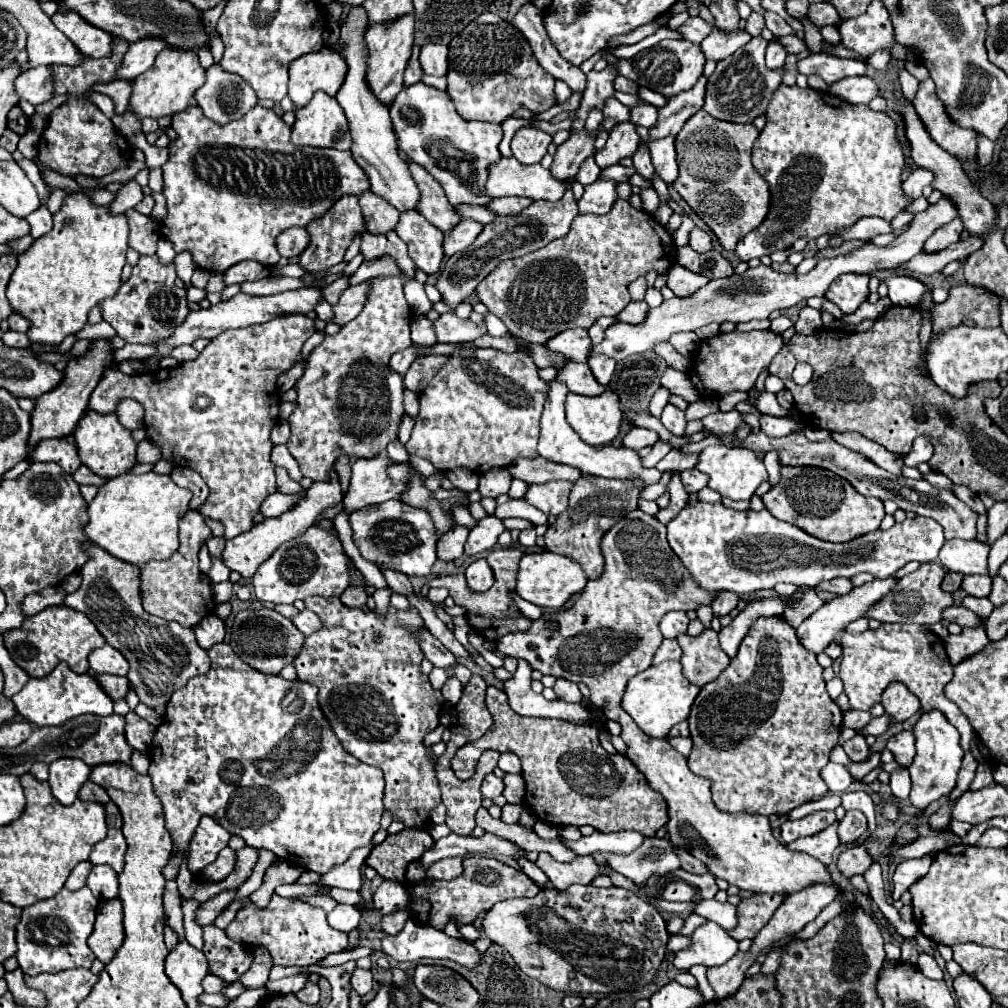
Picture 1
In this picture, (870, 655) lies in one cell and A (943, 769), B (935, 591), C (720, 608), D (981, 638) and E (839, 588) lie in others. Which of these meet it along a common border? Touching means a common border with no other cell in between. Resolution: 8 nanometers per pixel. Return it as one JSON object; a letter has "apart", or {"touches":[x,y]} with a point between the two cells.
{"A":{"touches":[949,724]},"B":{"touches":[904,623]},"C":"apart","D":{"touches":[946,654]},"E":"apart"}

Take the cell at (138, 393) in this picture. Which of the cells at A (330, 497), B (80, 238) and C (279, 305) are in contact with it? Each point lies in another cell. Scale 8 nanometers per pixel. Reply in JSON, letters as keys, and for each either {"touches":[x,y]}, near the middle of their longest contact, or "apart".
{"A":{"touches":[240,533]},"B":"apart","C":{"touches":[258,323]}}

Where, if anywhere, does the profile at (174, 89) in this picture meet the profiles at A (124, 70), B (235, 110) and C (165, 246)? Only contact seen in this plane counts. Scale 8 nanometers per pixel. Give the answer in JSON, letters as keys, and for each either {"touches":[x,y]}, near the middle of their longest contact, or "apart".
{"A":{"touches":[151,65]},"B":{"touches":[199,87]},"C":"apart"}

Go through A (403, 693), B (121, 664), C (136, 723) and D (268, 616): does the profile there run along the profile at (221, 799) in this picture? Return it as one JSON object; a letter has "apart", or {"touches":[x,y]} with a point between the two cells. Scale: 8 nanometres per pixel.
{"A":{"touches":[340,742]},"B":"apart","C":{"touches":[151,739]},"D":{"touches":[248,664]}}

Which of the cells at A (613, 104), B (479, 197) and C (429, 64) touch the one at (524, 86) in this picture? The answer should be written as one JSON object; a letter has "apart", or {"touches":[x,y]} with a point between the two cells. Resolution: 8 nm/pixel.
{"A":"apart","B":{"touches":[467,119]},"C":{"touches":[447,60]}}

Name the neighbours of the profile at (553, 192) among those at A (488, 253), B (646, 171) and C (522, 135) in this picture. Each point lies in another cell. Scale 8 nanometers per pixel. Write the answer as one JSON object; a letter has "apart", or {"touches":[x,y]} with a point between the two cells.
{"A":{"touches":[552,201]},"B":"apart","C":{"touches":[524,163]}}

